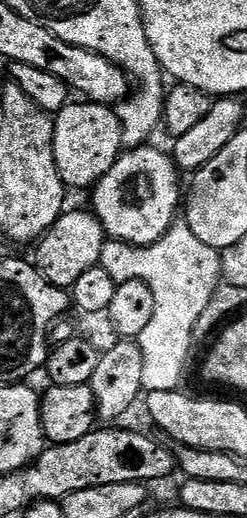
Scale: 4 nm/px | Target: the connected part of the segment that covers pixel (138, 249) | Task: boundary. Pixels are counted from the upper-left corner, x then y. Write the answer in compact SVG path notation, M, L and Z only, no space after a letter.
M185 219L174 222L153 245L133 245L110 239L103 246L99 265L119 285L138 280L151 286L155 298L155 314L147 332L139 338L143 354L142 389L150 392L175 392L182 387L181 375L189 360L189 347L195 344L193 331L199 314L203 314L209 296L222 283L221 252L195 238Z

